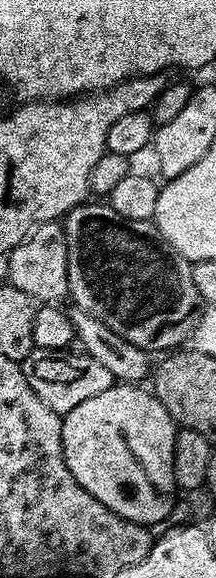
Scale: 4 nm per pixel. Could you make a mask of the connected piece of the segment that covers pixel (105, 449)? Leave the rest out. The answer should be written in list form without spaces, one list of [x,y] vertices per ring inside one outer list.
[[[113,384],[106,392],[98,392],[98,396],[90,396],[90,400],[82,400],[78,408],[63,415],[62,444],[64,459],[70,472],[90,496],[102,500],[106,508],[110,508],[118,516],[128,522],[136,522],[140,526],[151,527],[160,522],[170,512],[174,503],[172,490],[177,489],[172,471],[174,460],[174,440],[177,425],[166,412],[166,408],[156,395],[136,384]]]

